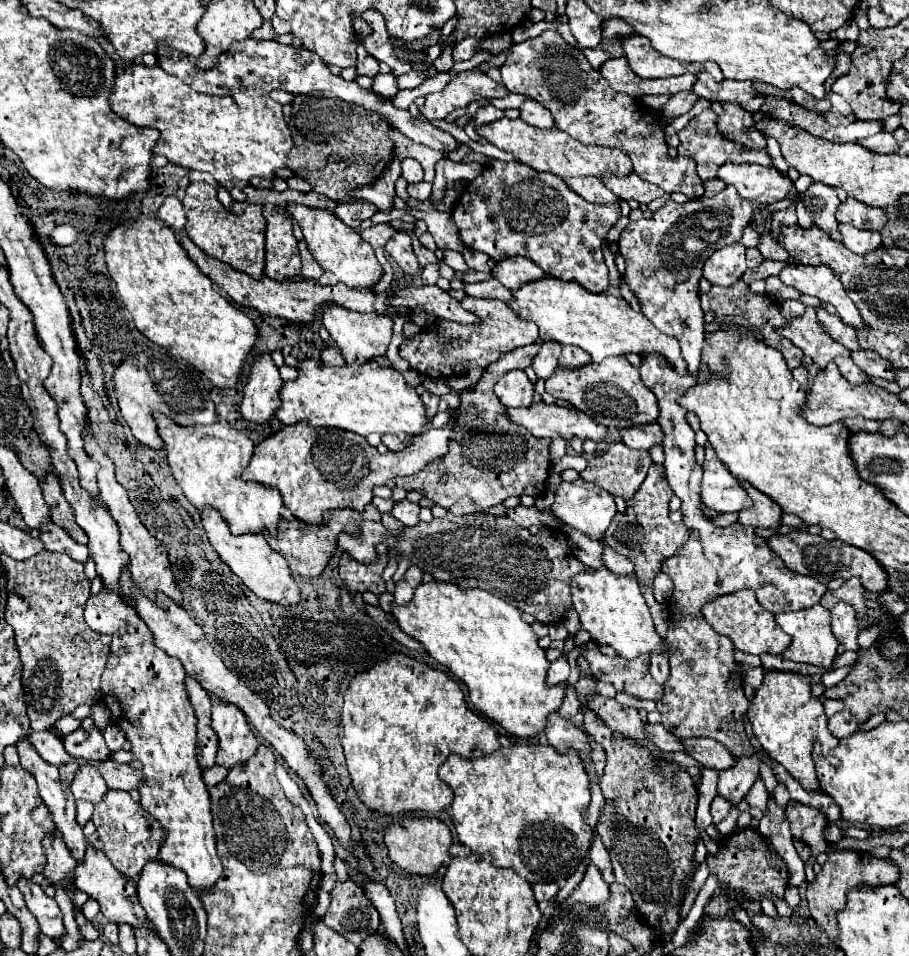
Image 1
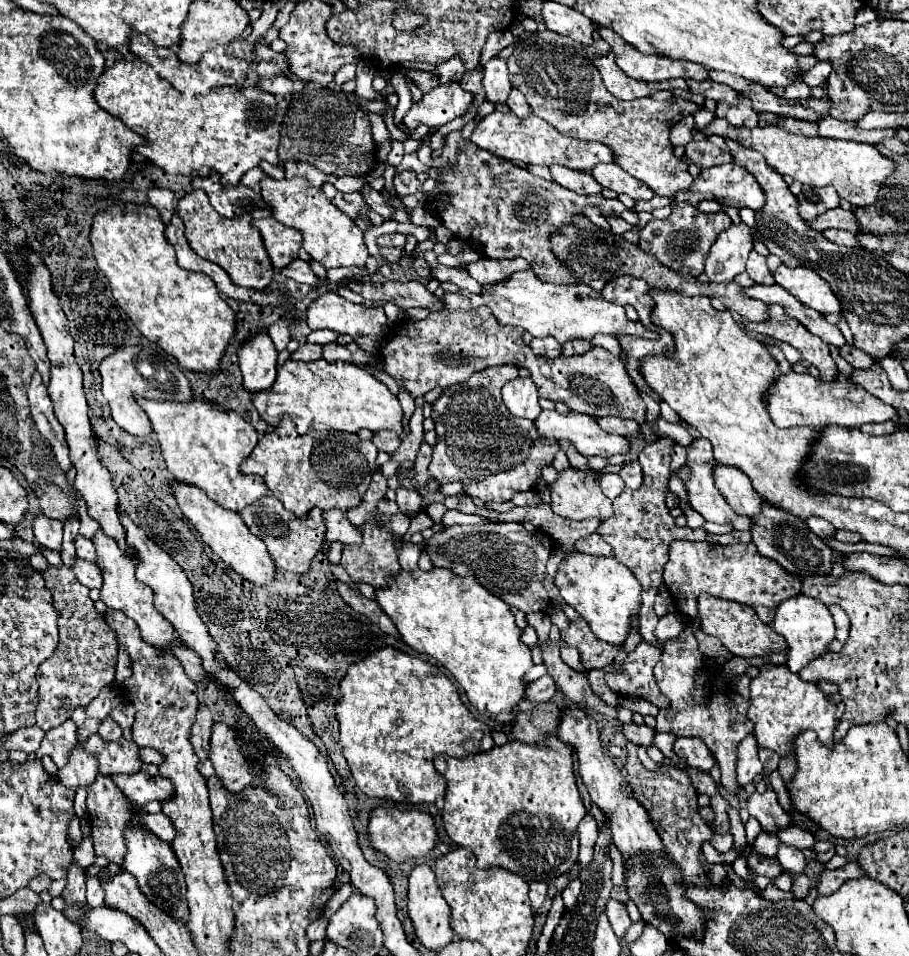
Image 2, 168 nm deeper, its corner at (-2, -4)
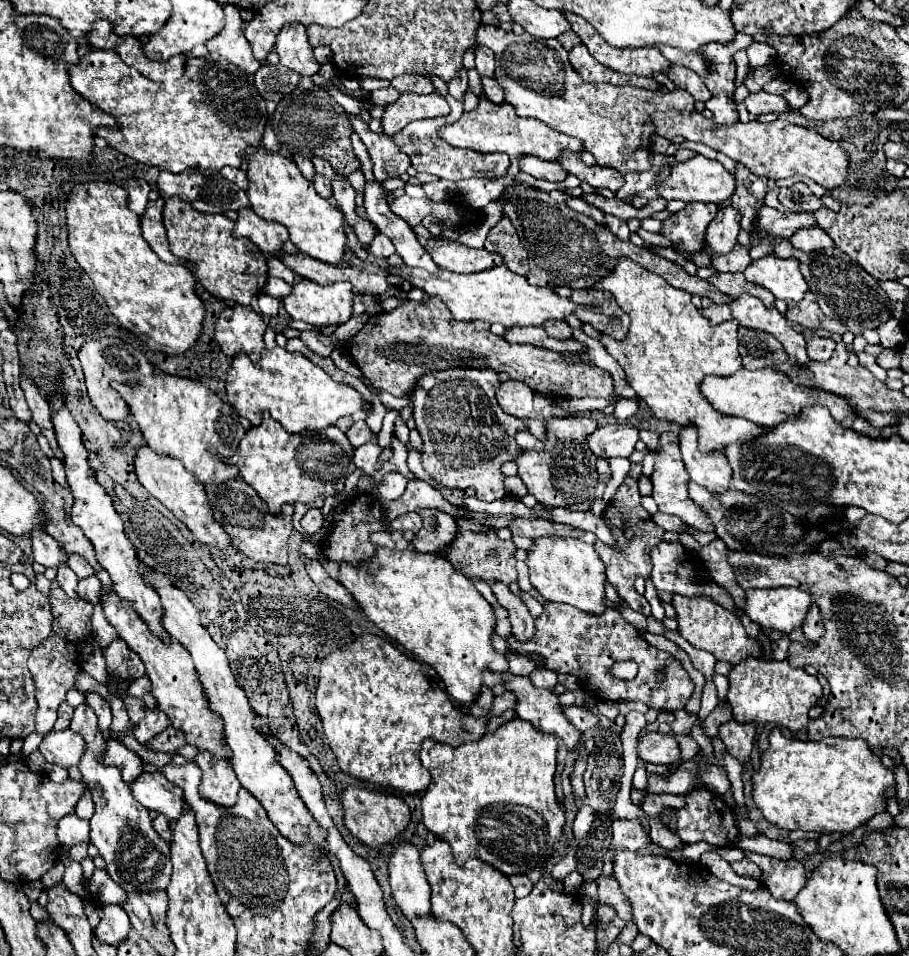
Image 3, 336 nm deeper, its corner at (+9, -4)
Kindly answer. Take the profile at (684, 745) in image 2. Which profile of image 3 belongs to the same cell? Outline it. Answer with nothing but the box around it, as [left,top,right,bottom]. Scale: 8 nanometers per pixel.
[637,731,681,763]

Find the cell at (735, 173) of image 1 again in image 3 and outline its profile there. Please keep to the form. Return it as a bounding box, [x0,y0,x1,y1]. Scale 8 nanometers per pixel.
[659,155,735,203]

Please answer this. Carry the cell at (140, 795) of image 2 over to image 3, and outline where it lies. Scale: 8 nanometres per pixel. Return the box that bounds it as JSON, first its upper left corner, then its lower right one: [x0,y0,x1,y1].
[129,771,185,819]

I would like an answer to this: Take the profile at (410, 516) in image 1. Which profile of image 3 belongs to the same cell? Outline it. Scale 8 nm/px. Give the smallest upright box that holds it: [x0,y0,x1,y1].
[377,473,407,499]

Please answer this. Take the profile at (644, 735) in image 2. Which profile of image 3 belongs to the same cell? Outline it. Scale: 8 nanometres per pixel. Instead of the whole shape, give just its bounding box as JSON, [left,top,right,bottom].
[565,705,599,733]

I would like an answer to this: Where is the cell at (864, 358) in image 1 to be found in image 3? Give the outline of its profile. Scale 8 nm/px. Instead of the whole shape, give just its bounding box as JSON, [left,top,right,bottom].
[803,331,835,361]

